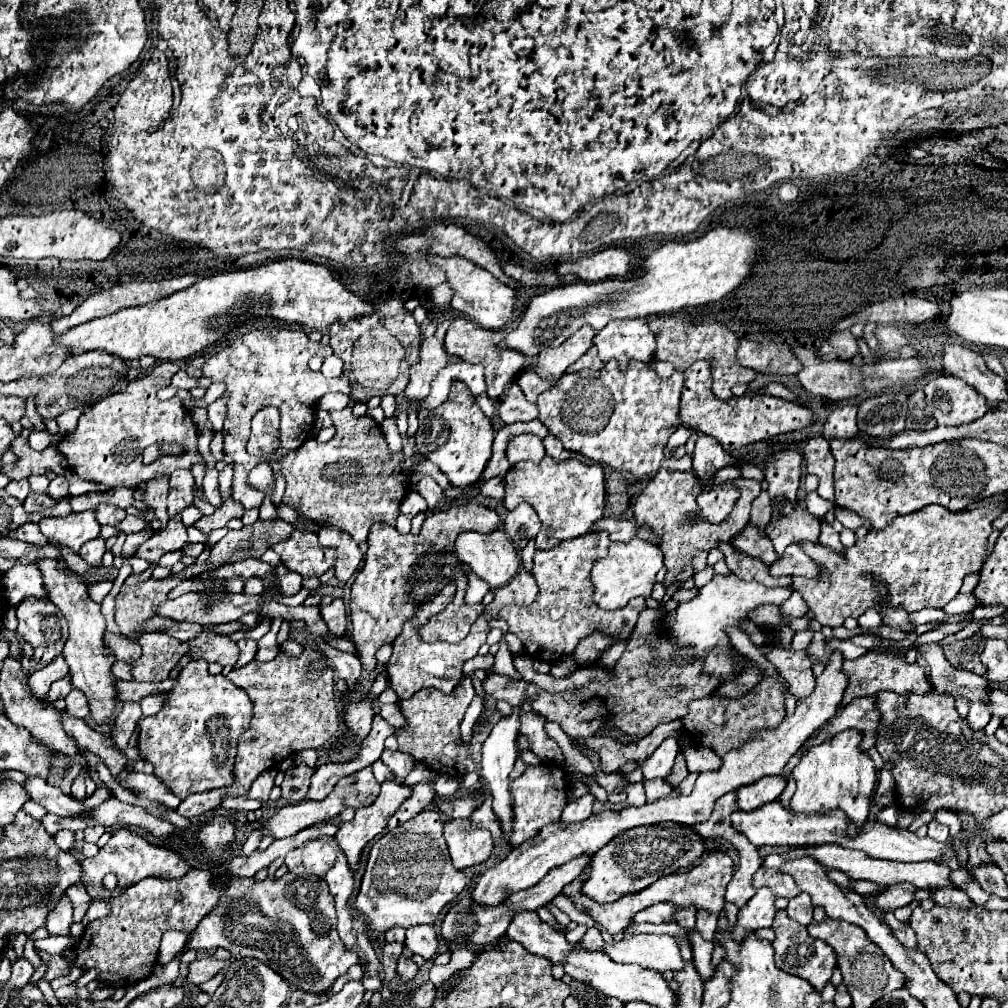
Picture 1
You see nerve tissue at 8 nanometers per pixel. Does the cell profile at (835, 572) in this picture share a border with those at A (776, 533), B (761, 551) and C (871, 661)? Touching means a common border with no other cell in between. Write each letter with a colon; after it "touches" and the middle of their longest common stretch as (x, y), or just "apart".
A: touches (808, 542)
B: apart
C: apart

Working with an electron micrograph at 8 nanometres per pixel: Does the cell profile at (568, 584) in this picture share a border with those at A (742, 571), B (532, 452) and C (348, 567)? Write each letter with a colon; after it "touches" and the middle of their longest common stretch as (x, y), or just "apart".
A: apart
B: apart
C: apart

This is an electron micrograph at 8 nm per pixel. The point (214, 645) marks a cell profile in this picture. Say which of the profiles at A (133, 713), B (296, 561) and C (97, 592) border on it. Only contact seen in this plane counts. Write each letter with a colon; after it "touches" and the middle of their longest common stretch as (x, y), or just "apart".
A: apart
B: apart
C: apart

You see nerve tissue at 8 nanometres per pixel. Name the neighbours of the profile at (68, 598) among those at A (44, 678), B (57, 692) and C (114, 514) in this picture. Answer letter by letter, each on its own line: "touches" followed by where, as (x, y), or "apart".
A: touches (66, 663)
B: touches (71, 681)
C: apart

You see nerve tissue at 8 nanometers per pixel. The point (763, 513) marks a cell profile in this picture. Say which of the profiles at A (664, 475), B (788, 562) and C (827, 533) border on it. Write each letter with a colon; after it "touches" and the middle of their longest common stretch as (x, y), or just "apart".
A: touches (750, 505)
B: apart
C: apart

